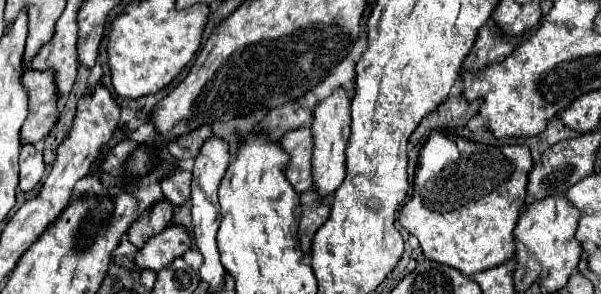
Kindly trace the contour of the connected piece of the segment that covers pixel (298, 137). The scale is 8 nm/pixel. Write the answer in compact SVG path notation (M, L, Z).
M310 129L290 131L280 139L280 147L288 153L290 161L284 169L286 179L298 193L312 189L312 133Z

